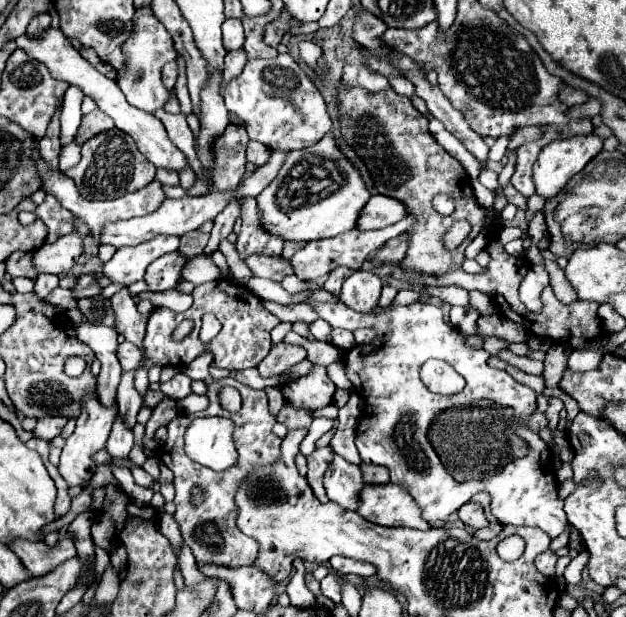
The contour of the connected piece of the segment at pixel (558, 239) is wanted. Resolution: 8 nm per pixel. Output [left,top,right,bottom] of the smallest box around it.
[545,197,577,257]

